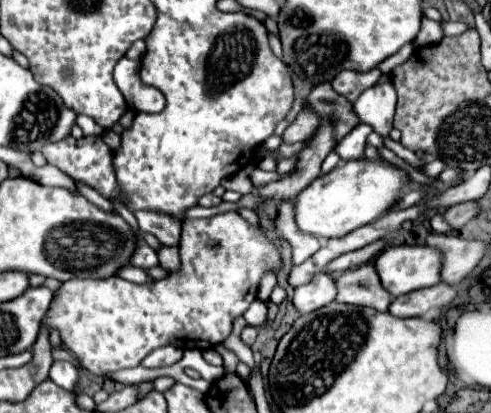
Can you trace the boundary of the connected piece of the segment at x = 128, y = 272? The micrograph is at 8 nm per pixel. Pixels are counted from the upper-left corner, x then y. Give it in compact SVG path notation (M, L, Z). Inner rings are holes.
M123 266L123 270L119 270L119 278L123 278L123 280L131 280L131 282L137 282L137 284L151 282L151 278L145 274L145 270L141 270L141 268L133 268L133 266Z

